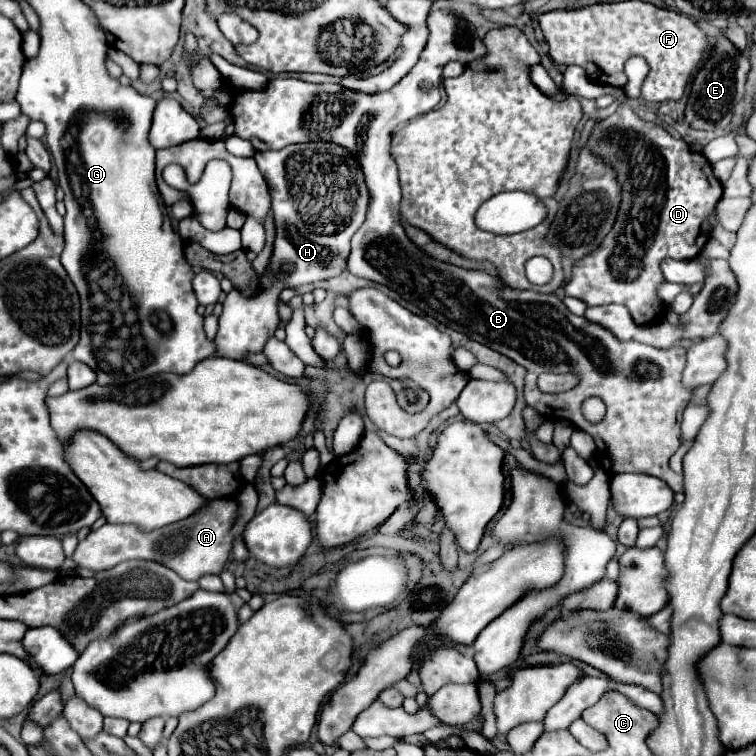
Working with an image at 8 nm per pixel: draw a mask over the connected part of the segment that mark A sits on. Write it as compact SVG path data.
M211 499L209 505L205 505L185 521L159 527L151 533L143 533L135 525L105 523L101 529L91 531L83 541L79 541L71 559L77 567L91 571L105 571L129 559L151 559L161 565L167 565L187 581L199 581L203 575L219 575L233 549L235 535L231 529L237 517L237 509L237 499Z

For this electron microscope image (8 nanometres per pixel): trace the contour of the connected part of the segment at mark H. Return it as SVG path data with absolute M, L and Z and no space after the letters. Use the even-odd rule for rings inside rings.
M329 141L295 143L279 151L255 153L255 161L269 185L275 241L269 265L259 277L259 293L243 297L233 289L223 303L215 343L217 353L231 359L241 359L249 351L259 353L267 337L275 333L281 323L277 313L281 289L313 285L347 269L349 241L363 225L371 201L363 169L357 169L355 157L341 145Z

